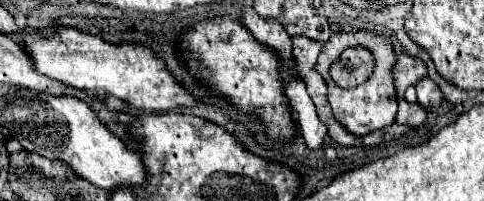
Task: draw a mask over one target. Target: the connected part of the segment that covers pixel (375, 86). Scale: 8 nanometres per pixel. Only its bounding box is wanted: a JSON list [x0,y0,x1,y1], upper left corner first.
[315,31,397,137]

